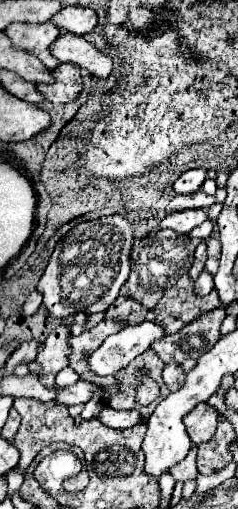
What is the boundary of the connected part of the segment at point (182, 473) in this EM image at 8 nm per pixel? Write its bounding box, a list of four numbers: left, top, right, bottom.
[171,444,197,482]

